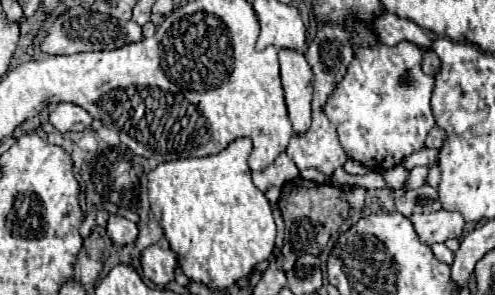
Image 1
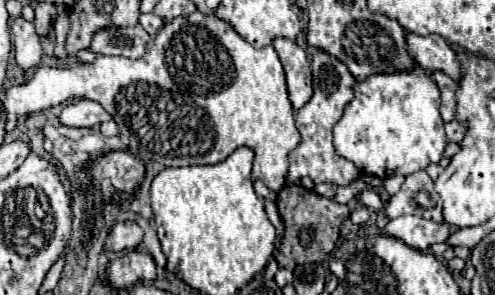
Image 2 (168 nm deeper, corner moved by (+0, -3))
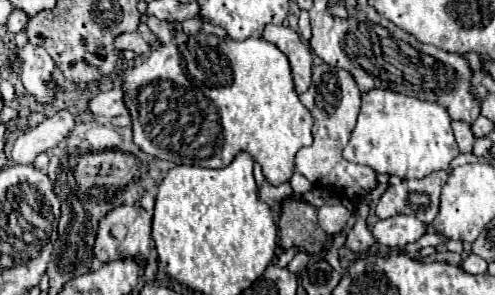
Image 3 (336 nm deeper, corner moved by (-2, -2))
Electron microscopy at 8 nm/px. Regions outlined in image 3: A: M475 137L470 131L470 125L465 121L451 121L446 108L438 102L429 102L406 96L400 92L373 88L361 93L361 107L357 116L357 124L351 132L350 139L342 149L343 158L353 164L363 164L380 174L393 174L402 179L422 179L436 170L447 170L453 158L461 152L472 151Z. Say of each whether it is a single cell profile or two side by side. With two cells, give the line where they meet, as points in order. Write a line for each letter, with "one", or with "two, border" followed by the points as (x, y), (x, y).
A: two, border (451, 121), (451, 130), (460, 152)

